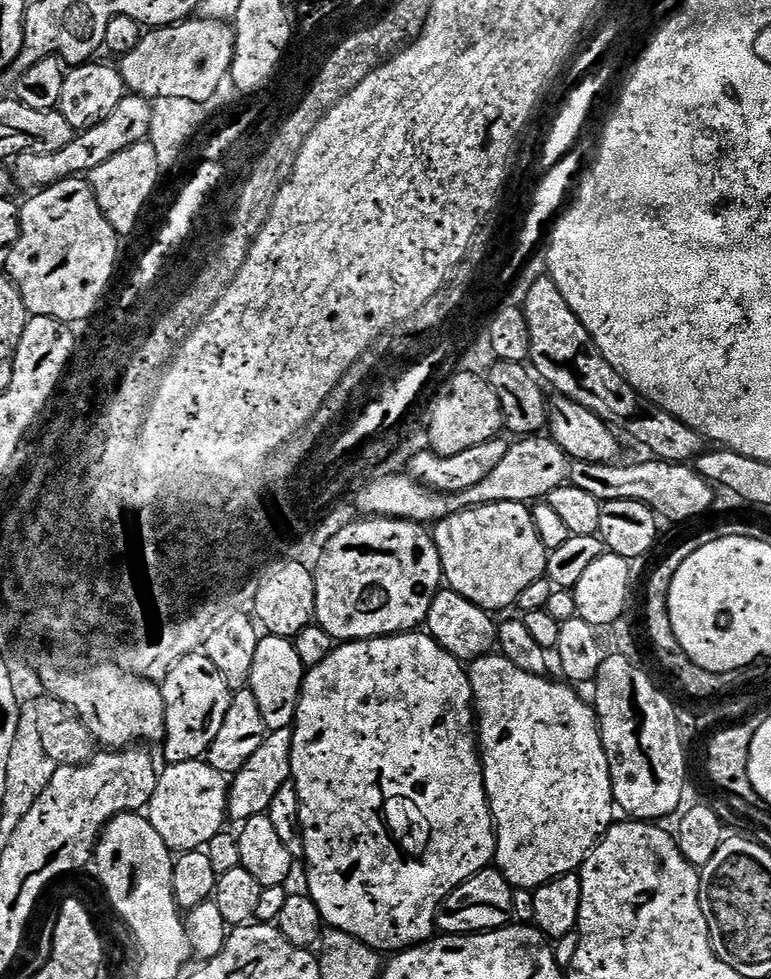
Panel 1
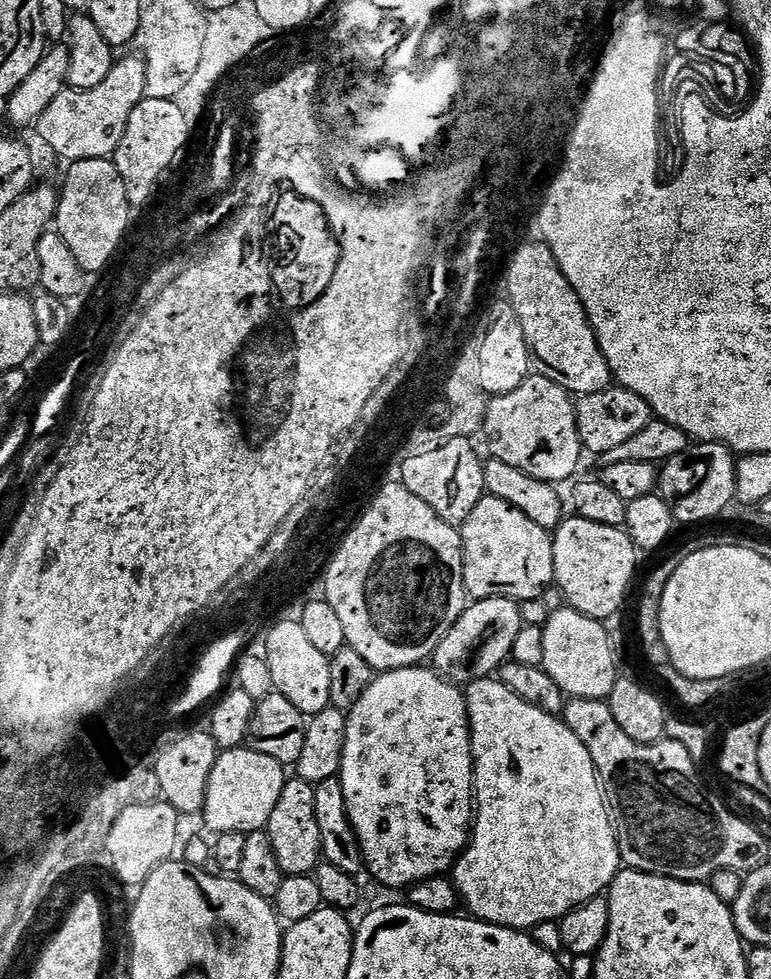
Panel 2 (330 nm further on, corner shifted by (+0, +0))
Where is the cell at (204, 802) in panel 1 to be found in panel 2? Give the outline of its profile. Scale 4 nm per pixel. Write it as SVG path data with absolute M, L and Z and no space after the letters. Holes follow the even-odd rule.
M247 746L226 748L217 755L214 770L210 770L210 778L206 786L206 802L202 819L212 834L221 832L263 832L270 822L270 814L274 814L274 806L278 806L278 798L282 798L286 779L285 765L279 764L267 754L258 754L258 750Z

